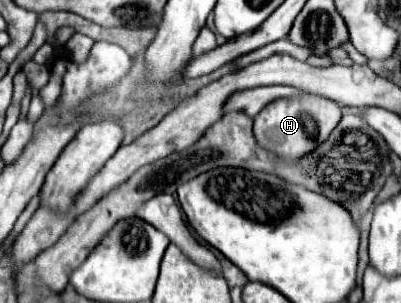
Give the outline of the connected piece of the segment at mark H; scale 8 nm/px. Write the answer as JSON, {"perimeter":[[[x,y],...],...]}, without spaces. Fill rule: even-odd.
{"perimeter":[[[299,95],[299,97],[285,97],[275,99],[263,107],[253,119],[253,133],[261,147],[277,155],[285,155],[289,159],[299,159],[313,151],[319,143],[323,143],[331,131],[341,121],[341,109],[335,101],[319,97],[319,95]]]}

